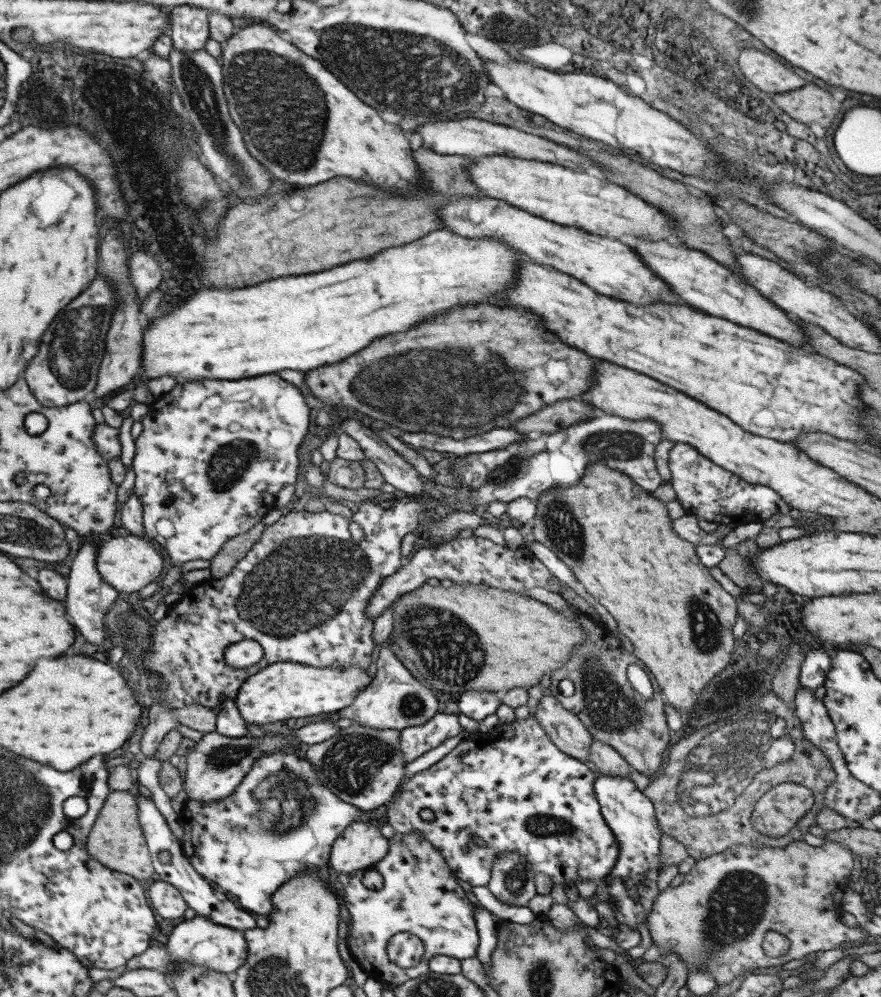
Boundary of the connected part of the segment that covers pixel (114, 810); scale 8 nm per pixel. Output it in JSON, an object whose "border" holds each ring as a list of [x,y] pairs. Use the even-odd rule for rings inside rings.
{"border":[[[112,791],[108,794],[107,800],[100,810],[98,818],[94,821],[88,841],[86,841],[86,850],[90,857],[98,860],[102,866],[110,868],[116,872],[134,876],[142,882],[154,876],[154,866],[152,866],[152,856],[146,844],[144,832],[139,823],[138,803],[134,792]]]}

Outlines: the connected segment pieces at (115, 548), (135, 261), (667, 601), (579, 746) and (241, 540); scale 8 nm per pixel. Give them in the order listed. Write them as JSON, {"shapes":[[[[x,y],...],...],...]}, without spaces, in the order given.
{"shapes":[[[[129,534],[101,544],[96,552],[95,562],[101,580],[120,594],[139,592],[164,572],[164,558],[154,548],[151,539]]],[[[134,252],[128,257],[128,272],[132,286],[136,288],[136,298],[142,301],[152,290],[159,288],[163,277],[160,264],[146,252]]],[[[596,462],[596,464],[590,464],[584,470],[584,476],[580,478],[580,482],[576,486],[572,486],[572,488],[552,488],[552,490],[544,492],[536,500],[533,532],[536,541],[550,549],[564,562],[572,570],[574,576],[584,586],[588,594],[592,595],[604,608],[608,608],[608,612],[614,616],[614,620],[618,620],[622,634],[634,644],[634,654],[642,660],[645,668],[648,668],[654,679],[656,679],[657,686],[666,704],[676,708],[684,718],[686,718],[686,714],[692,714],[694,706],[699,702],[700,692],[708,686],[712,678],[722,672],[732,661],[737,642],[737,639],[732,634],[732,628],[734,628],[734,623],[738,616],[737,598],[728,594],[712,577],[710,570],[700,562],[696,555],[695,546],[682,540],[673,532],[666,504],[661,500],[656,500],[652,492],[640,490],[638,484],[632,478],[628,478],[624,472],[612,470],[612,468]]],[[[544,695],[532,709],[532,716],[544,727],[550,740],[564,754],[586,762],[590,758],[593,736],[583,722],[566,710],[554,696]]],[[[260,522],[245,534],[236,536],[208,563],[211,579],[222,579],[232,572],[236,564],[257,544],[266,526]]]]}

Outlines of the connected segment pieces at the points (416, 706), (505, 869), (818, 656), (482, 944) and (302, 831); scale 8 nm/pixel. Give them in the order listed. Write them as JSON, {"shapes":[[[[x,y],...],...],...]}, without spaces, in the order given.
{"shapes":[[[[380,642],[382,649],[380,650],[380,658],[378,658],[378,669],[372,682],[358,692],[358,696],[354,698],[354,702],[348,708],[337,712],[340,718],[348,718],[352,720],[356,726],[368,726],[368,728],[376,728],[376,730],[386,730],[386,728],[394,728],[394,730],[403,731],[404,728],[420,726],[428,722],[436,713],[438,713],[438,699],[434,691],[422,685],[412,673],[403,666],[396,656],[391,652],[392,642]]],[[[502,852],[502,854],[498,854],[498,858],[492,866],[492,874],[487,887],[496,900],[500,900],[502,904],[527,906],[528,901],[537,894],[534,877],[534,868],[532,868],[532,864],[528,864],[526,856],[522,856],[520,852]]],[[[814,645],[805,656],[800,668],[800,684],[808,690],[816,690],[826,681],[826,675],[831,666],[831,659],[824,647]]],[[[474,904],[474,918],[476,918],[476,928],[478,928],[479,934],[479,945],[476,955],[480,958],[486,975],[488,975],[490,958],[492,958],[492,952],[497,944],[497,929],[502,920],[498,915],[494,915],[492,911],[488,911],[486,907],[476,904]]],[[[274,751],[258,757],[252,763],[252,770],[228,799],[206,804],[190,799],[178,814],[177,821],[184,831],[183,851],[196,872],[226,892],[239,906],[254,914],[266,916],[273,908],[270,901],[272,894],[284,882],[308,868],[316,870],[324,884],[331,888],[327,865],[334,841],[352,822],[372,822],[380,826],[386,822],[388,805],[382,805],[374,811],[363,811],[347,804],[322,784],[308,759],[296,753]]]]}

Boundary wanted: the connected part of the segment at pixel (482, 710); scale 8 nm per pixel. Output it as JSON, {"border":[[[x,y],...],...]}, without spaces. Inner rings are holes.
{"border":[[[470,690],[461,693],[458,700],[461,714],[481,722],[488,715],[496,714],[501,702],[501,694],[482,690]]]}

